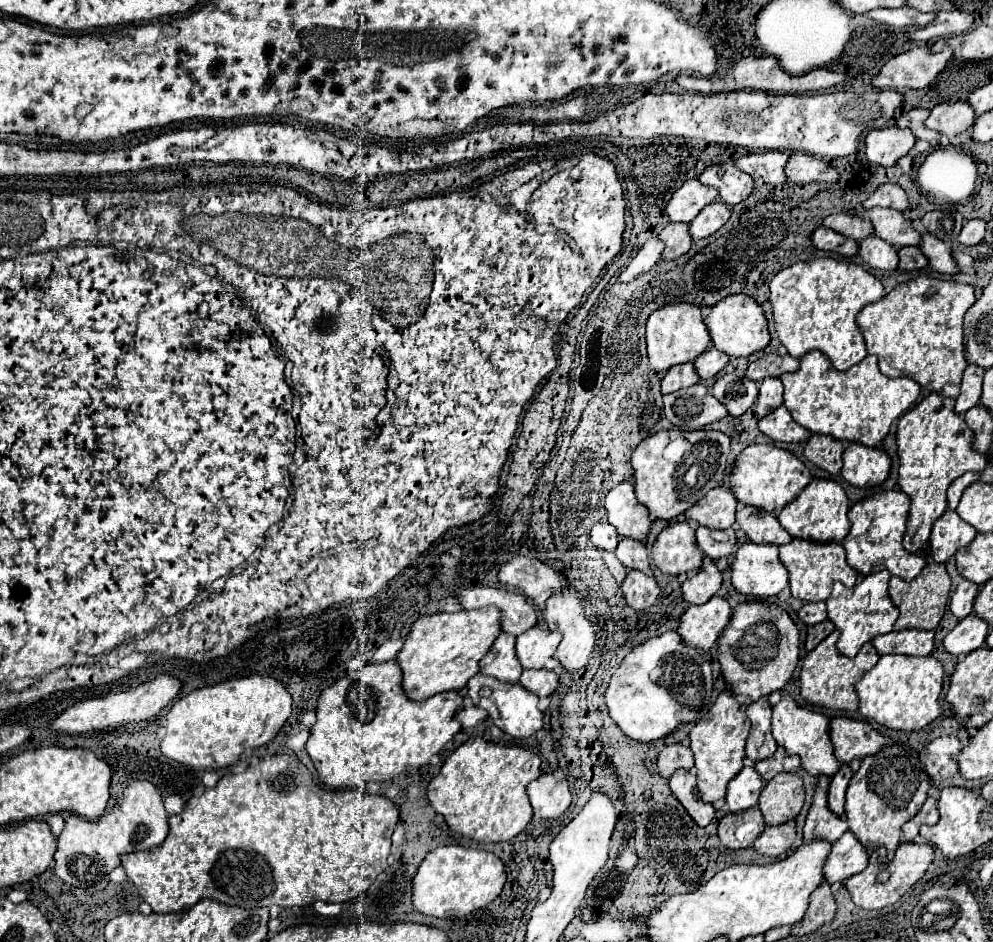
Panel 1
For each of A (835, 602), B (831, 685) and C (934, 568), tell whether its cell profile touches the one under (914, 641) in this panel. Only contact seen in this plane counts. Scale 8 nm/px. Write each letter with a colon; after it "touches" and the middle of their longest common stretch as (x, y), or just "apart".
A: touches (881, 635)
B: touches (875, 649)
C: touches (914, 628)

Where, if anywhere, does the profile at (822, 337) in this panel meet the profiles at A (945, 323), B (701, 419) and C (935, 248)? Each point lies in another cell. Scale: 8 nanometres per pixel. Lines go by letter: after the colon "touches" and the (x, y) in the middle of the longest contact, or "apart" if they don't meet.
A: touches (858, 324)
B: apart
C: apart

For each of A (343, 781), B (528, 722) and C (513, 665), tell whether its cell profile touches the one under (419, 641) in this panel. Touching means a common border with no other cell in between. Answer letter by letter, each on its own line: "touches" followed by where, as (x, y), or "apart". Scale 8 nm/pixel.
A: touches (414, 699)
B: touches (470, 678)
C: touches (487, 650)

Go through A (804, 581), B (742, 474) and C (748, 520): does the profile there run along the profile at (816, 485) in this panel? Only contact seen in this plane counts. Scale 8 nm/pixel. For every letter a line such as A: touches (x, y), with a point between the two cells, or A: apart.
A: touches (817, 540)
B: touches (795, 498)
C: touches (783, 527)

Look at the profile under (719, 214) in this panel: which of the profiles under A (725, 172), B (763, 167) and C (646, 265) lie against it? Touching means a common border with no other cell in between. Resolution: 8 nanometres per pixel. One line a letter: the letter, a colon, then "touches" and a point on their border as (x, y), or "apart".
A: touches (725, 203)
B: apart
C: apart

